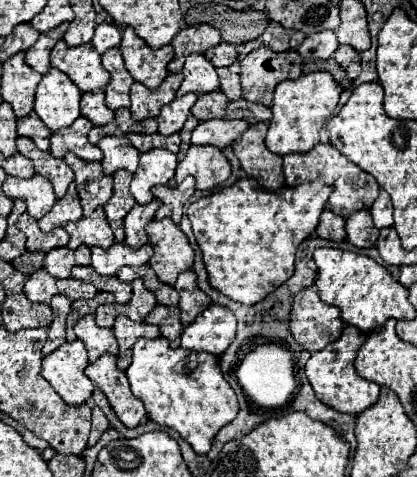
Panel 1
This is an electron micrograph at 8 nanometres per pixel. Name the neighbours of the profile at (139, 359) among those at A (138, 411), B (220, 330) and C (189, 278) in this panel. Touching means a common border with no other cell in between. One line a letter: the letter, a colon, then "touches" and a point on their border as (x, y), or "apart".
A: touches (135, 395)
B: touches (199, 351)
C: apart

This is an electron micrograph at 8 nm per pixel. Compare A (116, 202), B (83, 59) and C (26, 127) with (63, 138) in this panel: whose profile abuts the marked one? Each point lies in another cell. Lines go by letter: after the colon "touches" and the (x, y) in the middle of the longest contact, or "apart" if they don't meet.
A: apart
B: apart
C: touches (49, 141)

